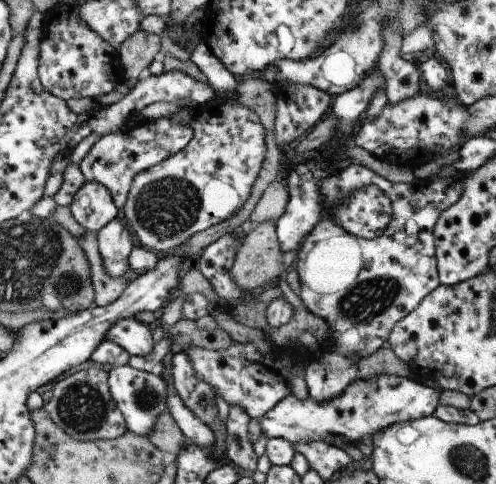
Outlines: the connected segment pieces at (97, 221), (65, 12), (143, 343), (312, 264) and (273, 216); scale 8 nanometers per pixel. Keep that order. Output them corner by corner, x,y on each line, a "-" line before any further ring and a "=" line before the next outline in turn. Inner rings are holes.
85,182
69,208
76,222
94,234
120,216
110,192
98,182
=
59,1
44,14
42,22
43,38
38,56
40,83
46,92
64,101
71,98
98,100
113,92
122,78
118,50
80,20
79,7
76,3
69,7
=
134,317
118,320
114,326
110,326
106,340
116,342
130,356
142,357
148,357
156,344
149,326
=
348,161
343,167
334,169
328,178
320,180
320,200
323,200
324,213
320,222
305,238
298,252
296,271
300,275
300,294
304,306
314,316
322,318
330,326
330,339
335,344
335,349
321,350
318,356
310,359
304,379
308,385
308,394
316,402
328,402
336,399
355,380
359,374
356,364
361,357
368,357
385,346
392,328
402,320
406,314
418,307
418,304
428,296
434,288
441,286
436,270
436,258
434,248
434,226
436,220
444,210
448,210
452,204
456,204
464,190
464,180
468,180
470,172
458,172
454,178
444,176
433,177
427,181
415,180
410,184
392,184
366,168
359,162
-
369,186
380,188
386,198
390,198
392,204
392,220
388,220
388,226
380,236
365,240
346,232
342,226
332,221
328,213
336,204
340,204
344,198
350,198
352,192
360,192
=
283,179
273,181
264,192
263,197
256,204
250,220
262,224
262,222
277,222
284,214
288,205
289,195

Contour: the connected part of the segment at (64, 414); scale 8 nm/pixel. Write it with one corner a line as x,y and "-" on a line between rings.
94,367
80,370
56,382
51,391
54,396
48,404
44,404
43,409
48,412
53,424
62,428
68,437
80,442
96,442
120,438
127,432
122,412
110,395
108,374
104,370

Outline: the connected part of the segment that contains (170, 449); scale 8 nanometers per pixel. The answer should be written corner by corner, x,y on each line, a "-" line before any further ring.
169,413
160,414
152,432
147,438
158,448
162,453
180,454
182,446
186,443
186,439
178,424

